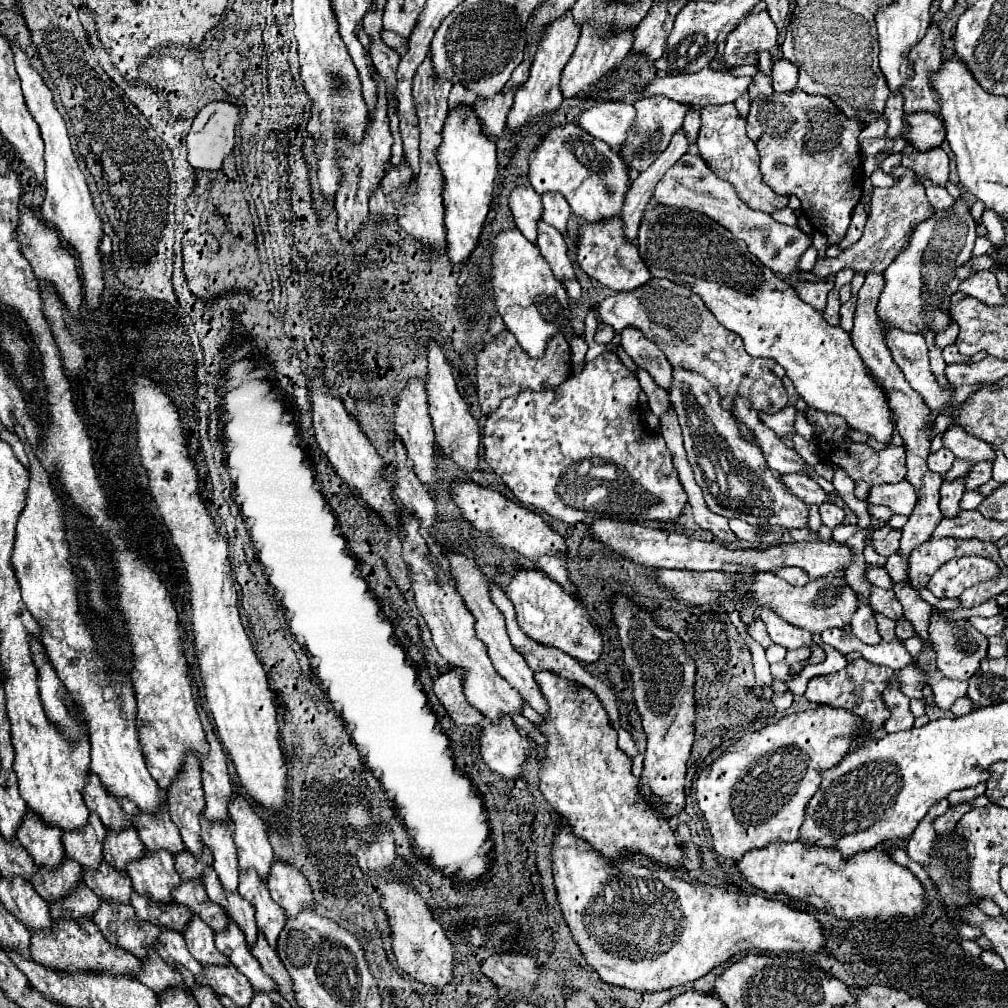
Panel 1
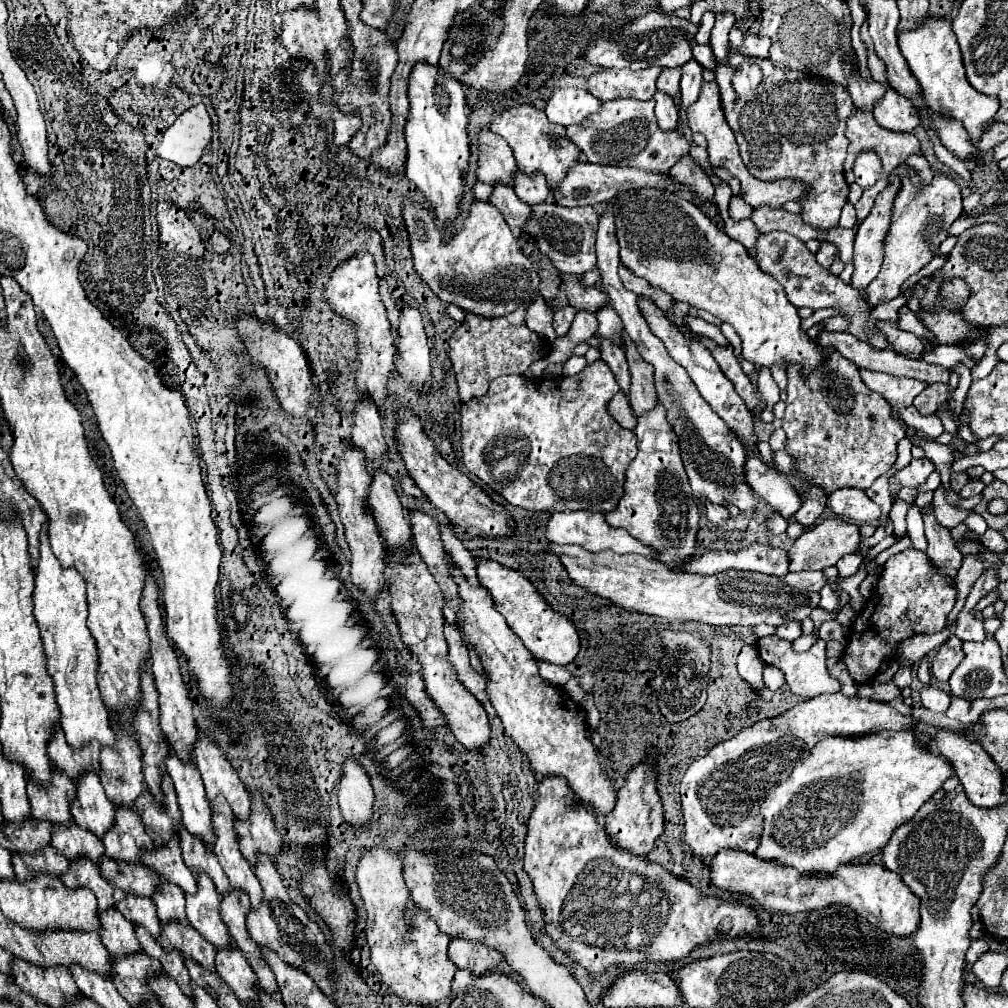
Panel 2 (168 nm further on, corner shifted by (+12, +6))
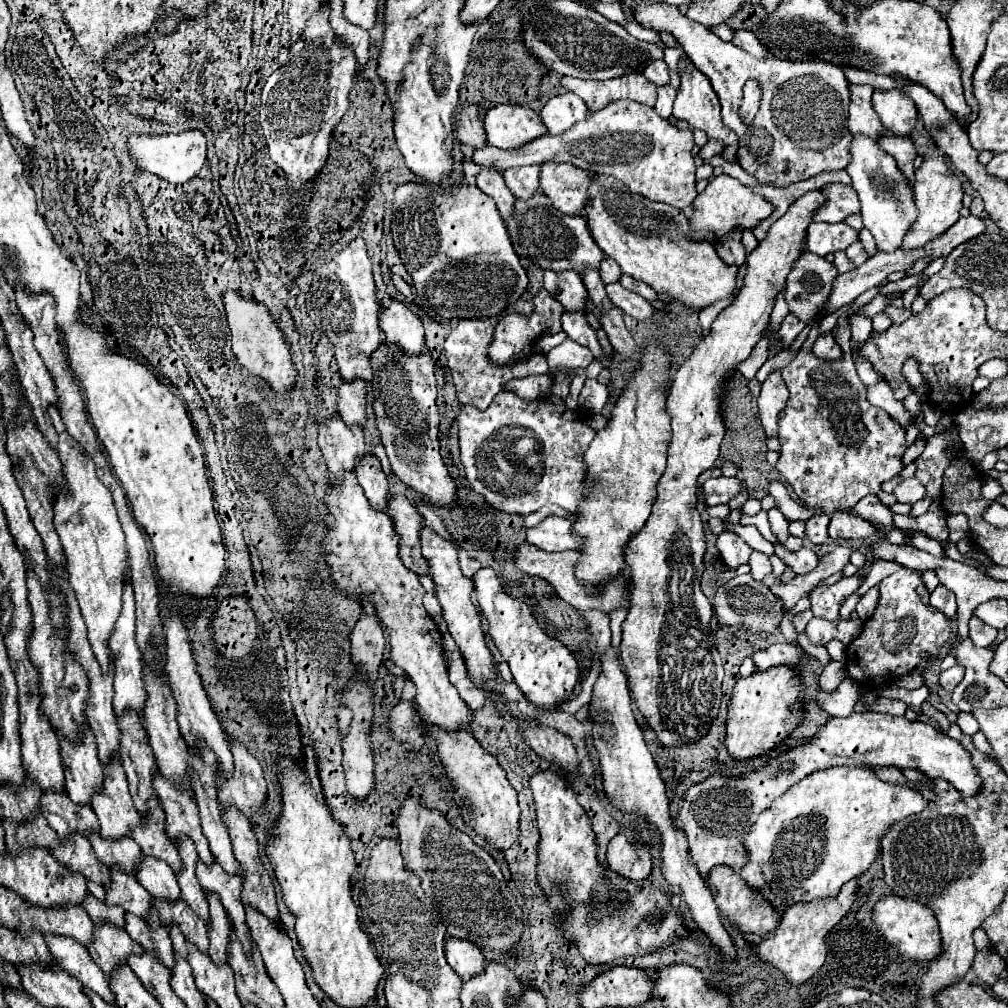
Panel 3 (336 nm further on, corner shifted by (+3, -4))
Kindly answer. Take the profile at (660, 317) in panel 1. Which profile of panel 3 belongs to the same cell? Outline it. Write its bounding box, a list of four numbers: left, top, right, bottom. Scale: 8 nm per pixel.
[544,270,588,312]

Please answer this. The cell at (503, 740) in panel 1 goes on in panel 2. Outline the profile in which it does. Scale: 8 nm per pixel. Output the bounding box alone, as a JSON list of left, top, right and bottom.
[385,548,491,750]

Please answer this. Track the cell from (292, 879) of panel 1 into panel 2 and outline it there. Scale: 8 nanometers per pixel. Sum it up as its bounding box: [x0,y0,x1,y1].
[235,794,283,866]

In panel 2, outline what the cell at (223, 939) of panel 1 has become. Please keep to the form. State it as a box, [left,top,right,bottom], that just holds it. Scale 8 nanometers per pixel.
[187,872,231,948]

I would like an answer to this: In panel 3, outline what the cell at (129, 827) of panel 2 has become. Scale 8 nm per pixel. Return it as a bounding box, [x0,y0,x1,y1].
[92,758,142,840]

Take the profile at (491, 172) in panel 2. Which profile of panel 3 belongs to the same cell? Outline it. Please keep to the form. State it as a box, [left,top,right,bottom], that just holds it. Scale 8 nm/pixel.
[456,106,488,150]

